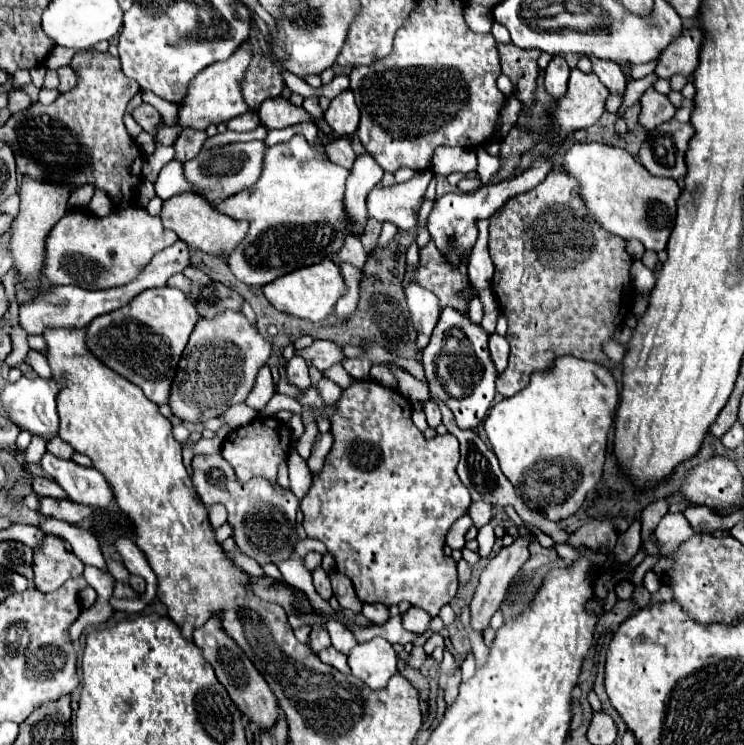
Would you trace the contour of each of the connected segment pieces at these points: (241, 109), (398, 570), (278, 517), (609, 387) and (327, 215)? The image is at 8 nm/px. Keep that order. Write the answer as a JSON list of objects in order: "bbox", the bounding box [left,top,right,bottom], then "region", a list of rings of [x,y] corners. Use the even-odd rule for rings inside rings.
[{"bbox":[157,41,253,145],"region":[[[245,41],[227,61],[221,61],[221,63],[213,63],[209,67],[205,67],[189,85],[189,93],[187,97],[183,99],[181,107],[179,107],[179,125],[177,127],[167,127],[163,125],[157,133],[157,143],[161,145],[173,145],[173,141],[177,139],[179,131],[183,127],[193,127],[193,129],[207,129],[207,125],[211,123],[223,123],[223,121],[229,121],[237,115],[243,115],[249,111],[249,105],[245,105],[245,99],[243,99],[243,89],[241,89],[241,81],[245,79],[245,73],[251,65],[251,59],[253,59],[253,45],[251,41]]]},{"bbox":[301,381,471,617],"region":[[[357,381],[355,385],[351,385],[349,389],[343,391],[343,395],[337,403],[337,413],[331,417],[331,433],[335,437],[335,443],[333,443],[333,447],[325,459],[323,473],[313,477],[313,485],[311,485],[309,493],[301,499],[301,511],[305,515],[303,527],[307,531],[307,537],[319,539],[325,543],[327,551],[335,557],[337,571],[345,573],[353,581],[357,597],[363,603],[381,603],[385,607],[391,607],[391,605],[397,605],[401,601],[409,601],[411,605],[421,607],[431,617],[435,617],[439,613],[439,609],[443,605],[447,605],[457,593],[457,563],[453,557],[447,557],[443,553],[443,547],[445,547],[445,535],[449,533],[451,525],[461,515],[467,513],[467,509],[471,505],[471,497],[469,497],[469,491],[465,489],[465,485],[461,485],[461,479],[457,477],[457,471],[455,471],[457,461],[459,461],[459,441],[451,433],[435,435],[431,441],[425,441],[423,433],[411,421],[411,407],[407,407],[407,405],[403,407],[397,403],[401,399],[405,399],[401,393],[391,391],[389,387],[381,387],[375,381]]]},{"bbox":[193,455,299,565],"region":[[[195,455],[193,457],[193,485],[205,505],[221,503],[229,511],[229,523],[235,529],[235,543],[241,553],[253,557],[259,565],[279,563],[289,559],[299,541],[295,531],[295,513],[299,509],[299,499],[277,483],[269,483],[255,477],[241,485],[235,477],[233,467],[221,455]]]},{"bbox":[485,357,619,521],"region":[[[561,357],[547,373],[533,373],[531,383],[509,399],[497,403],[485,419],[485,433],[501,463],[503,475],[513,483],[517,495],[531,511],[541,513],[549,521],[567,519],[585,501],[585,495],[597,485],[603,471],[607,433],[611,429],[611,411],[617,407],[619,389],[611,371],[603,365],[581,361],[577,357]]]},{"bbox":[217,135,351,285],"region":[[[295,135],[287,143],[269,147],[265,153],[265,169],[259,181],[253,187],[235,193],[233,197],[227,197],[217,205],[217,211],[235,219],[247,219],[251,223],[243,243],[229,257],[225,257],[233,275],[247,285],[267,285],[277,277],[291,273],[293,269],[309,267],[325,259],[325,255],[331,257],[333,253],[337,253],[343,247],[345,237],[351,235],[351,219],[345,211],[343,201],[345,181],[349,173],[349,169],[337,167],[327,159],[323,143],[313,147],[301,135]]]}]

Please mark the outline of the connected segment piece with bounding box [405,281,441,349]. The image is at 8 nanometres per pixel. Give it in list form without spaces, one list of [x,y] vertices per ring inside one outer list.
[[[409,281],[405,285],[405,297],[407,297],[411,319],[413,319],[413,325],[417,331],[419,347],[423,349],[429,343],[431,333],[437,325],[437,317],[441,313],[437,295],[429,293],[425,287],[417,285],[417,281]]]

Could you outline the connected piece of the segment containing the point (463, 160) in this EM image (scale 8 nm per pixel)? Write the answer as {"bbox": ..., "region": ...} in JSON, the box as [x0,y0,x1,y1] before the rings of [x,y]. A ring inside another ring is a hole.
{"bbox":[431,147,477,175],"region":[[[437,147],[433,155],[433,167],[431,171],[437,175],[449,175],[449,173],[467,173],[477,169],[477,157],[473,149],[461,149],[461,147]]]}

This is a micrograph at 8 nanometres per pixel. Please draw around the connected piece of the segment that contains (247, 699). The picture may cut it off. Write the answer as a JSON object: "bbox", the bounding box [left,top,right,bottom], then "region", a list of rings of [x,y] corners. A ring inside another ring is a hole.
{"bbox":[193,615,277,729],"region":[[[213,615],[201,629],[195,629],[193,641],[203,651],[205,661],[209,661],[211,667],[215,669],[215,675],[217,675],[219,683],[227,689],[227,693],[229,693],[231,701],[237,705],[237,709],[243,715],[247,715],[253,723],[257,723],[261,729],[271,729],[275,719],[277,719],[277,699],[275,699],[273,691],[269,689],[267,681],[263,679],[263,675],[257,671],[257,667],[245,657],[243,649],[225,633],[225,629],[221,625],[221,619],[217,615]],[[205,637],[215,639],[213,649],[205,645]]]}

